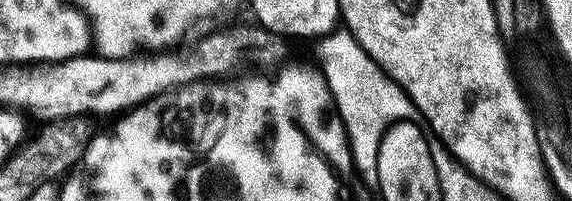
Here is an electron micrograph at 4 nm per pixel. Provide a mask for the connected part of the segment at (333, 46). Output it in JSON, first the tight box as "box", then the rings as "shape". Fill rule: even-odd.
{"box":[315,27,421,163],"shape":[[[340,27],[335,31],[328,33],[325,37],[319,38],[315,42],[316,53],[320,56],[319,68],[322,70],[325,83],[328,90],[332,93],[332,100],[336,103],[336,110],[344,124],[344,130],[348,134],[348,147],[352,151],[352,163],[360,161],[360,145],[378,145],[376,137],[382,139],[388,129],[393,128],[397,123],[404,121],[419,122],[421,116],[414,107],[414,103],[404,94],[402,87],[394,79],[390,79],[386,75],[386,71],[382,71],[382,67],[378,67],[378,63],[374,63],[374,59],[370,59],[370,55],[366,55],[366,51],[347,29]]]}

